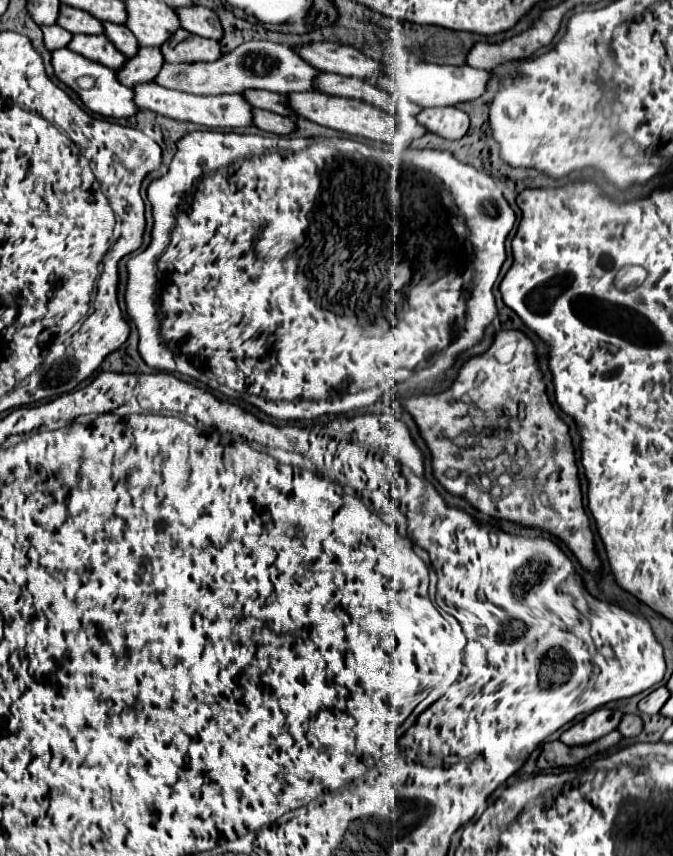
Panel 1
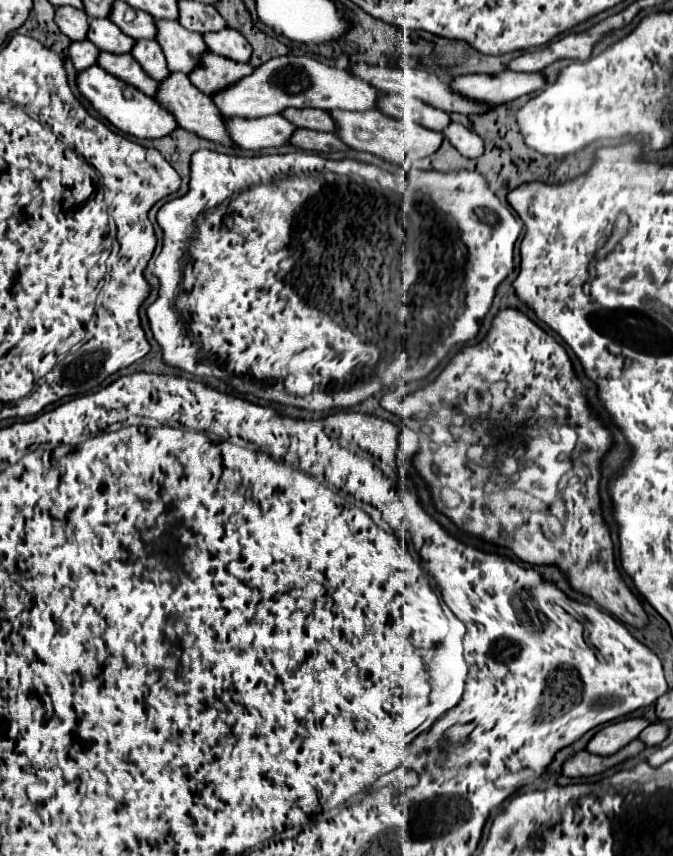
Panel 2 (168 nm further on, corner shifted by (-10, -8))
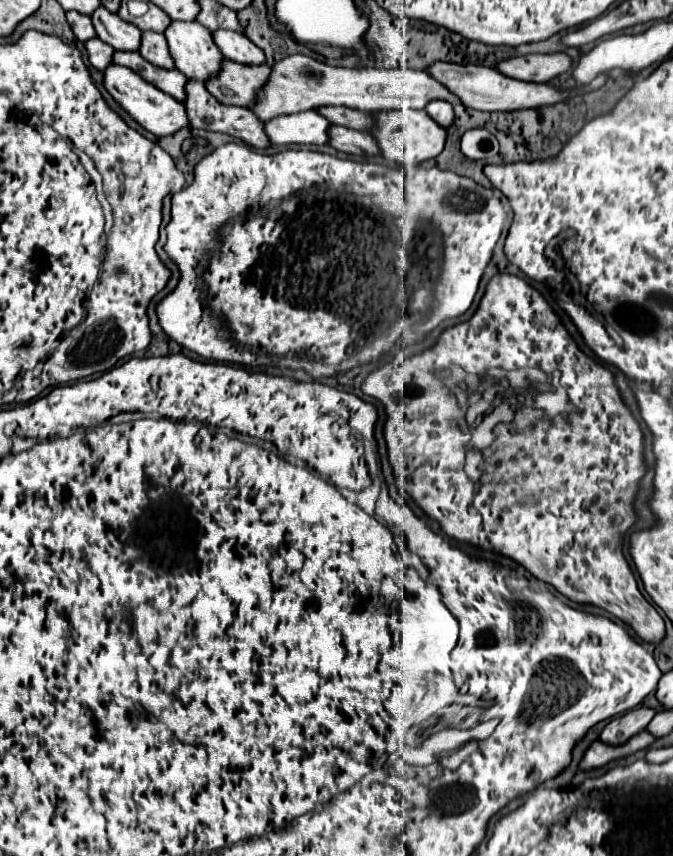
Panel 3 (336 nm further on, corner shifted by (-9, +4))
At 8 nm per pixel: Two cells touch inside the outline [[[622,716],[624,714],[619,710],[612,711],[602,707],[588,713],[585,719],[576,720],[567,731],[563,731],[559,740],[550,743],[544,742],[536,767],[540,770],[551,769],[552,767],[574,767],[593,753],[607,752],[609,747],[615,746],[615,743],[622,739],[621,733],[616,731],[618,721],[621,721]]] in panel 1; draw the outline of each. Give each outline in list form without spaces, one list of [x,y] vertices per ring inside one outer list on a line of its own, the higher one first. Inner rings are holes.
[[[598,708],[596,711],[588,713],[585,719],[576,720],[567,731],[563,731],[558,741],[562,741],[568,747],[597,741],[616,730],[618,721],[621,721],[622,716],[624,714],[619,710]]]
[[[613,730],[611,733],[604,735],[597,741],[589,742],[585,745],[576,745],[568,747],[562,741],[551,741],[542,745],[543,749],[539,759],[537,759],[536,767],[540,770],[551,769],[552,767],[574,767],[578,766],[589,755],[597,752],[607,752],[609,747],[615,746],[615,743],[622,739],[619,731]]]

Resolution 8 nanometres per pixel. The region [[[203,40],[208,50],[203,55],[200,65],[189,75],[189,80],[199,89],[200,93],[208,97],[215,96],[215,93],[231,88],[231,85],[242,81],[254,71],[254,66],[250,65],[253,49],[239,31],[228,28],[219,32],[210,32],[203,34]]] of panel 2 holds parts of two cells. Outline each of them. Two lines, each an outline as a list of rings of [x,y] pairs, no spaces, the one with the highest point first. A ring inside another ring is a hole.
[[[222,29],[219,32],[203,34],[208,51],[237,63],[250,63],[253,53],[251,44],[235,29]]]
[[[207,50],[200,65],[190,73],[189,80],[200,93],[212,97],[242,81],[252,71],[254,66],[250,63],[237,63]]]

